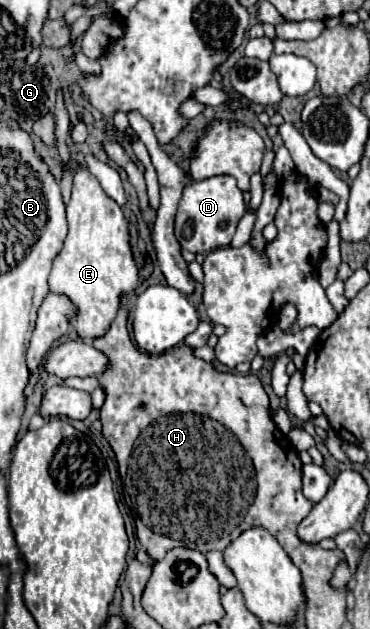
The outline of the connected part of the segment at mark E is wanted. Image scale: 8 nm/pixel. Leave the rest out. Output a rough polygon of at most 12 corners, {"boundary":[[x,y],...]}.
{"boundary":[[88,167],[74,171],[50,291],[104,335],[138,285],[128,221]]}

